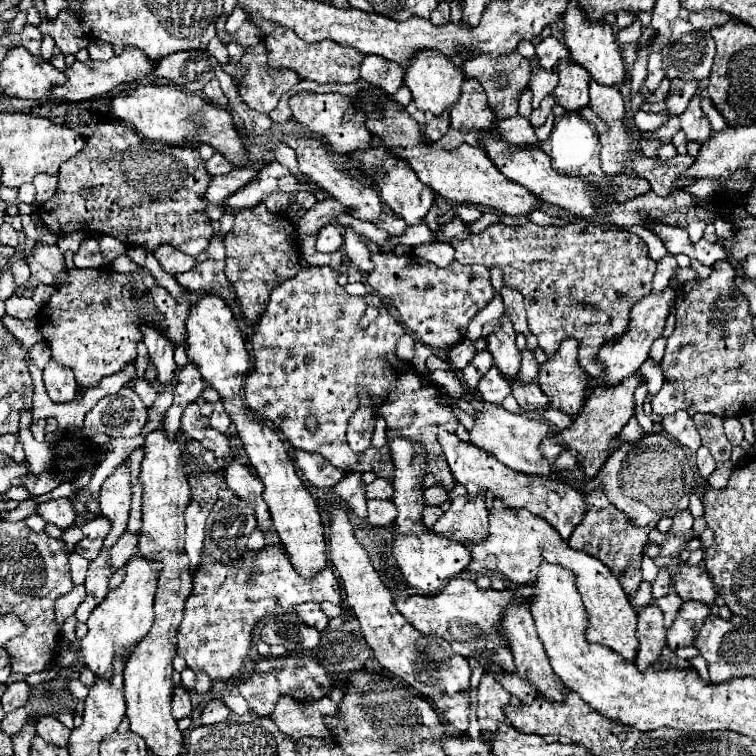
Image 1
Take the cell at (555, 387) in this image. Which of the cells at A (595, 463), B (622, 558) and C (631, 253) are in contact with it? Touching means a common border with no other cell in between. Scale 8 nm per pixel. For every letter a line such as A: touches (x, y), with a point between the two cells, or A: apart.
A: touches (581, 406)
B: apart
C: touches (577, 353)

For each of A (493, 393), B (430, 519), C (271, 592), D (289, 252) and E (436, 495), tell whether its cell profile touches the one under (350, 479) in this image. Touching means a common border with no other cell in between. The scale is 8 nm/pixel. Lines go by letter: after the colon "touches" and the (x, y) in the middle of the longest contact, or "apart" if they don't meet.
A: apart
B: apart
C: apart
D: apart
E: apart

